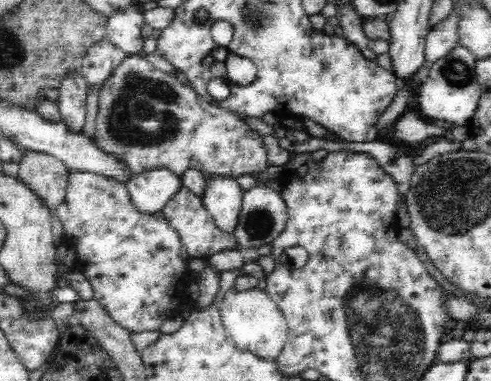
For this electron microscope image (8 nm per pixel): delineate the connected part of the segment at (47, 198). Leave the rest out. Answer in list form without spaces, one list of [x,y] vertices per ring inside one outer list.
[[[27,150],[19,163],[19,179],[54,214],[63,202],[70,171],[55,157]]]

